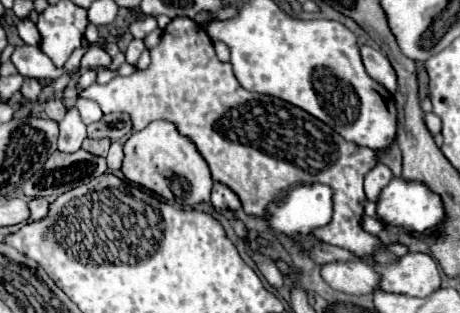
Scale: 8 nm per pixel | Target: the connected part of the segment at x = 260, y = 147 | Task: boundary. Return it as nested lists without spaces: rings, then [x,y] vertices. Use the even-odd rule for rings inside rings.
[[[175,17],[165,27],[161,43],[151,49],[151,65],[145,71],[137,69],[129,77],[115,77],[107,85],[93,83],[91,87],[87,87],[81,93],[81,97],[97,101],[101,105],[103,113],[111,113],[111,111],[129,113],[131,121],[133,121],[133,131],[141,131],[149,123],[159,121],[159,119],[173,123],[177,127],[177,131],[183,137],[187,137],[197,147],[197,151],[203,155],[203,159],[207,161],[207,165],[211,169],[213,181],[227,185],[241,199],[243,211],[247,215],[257,217],[257,219],[267,219],[267,213],[269,213],[267,209],[277,199],[279,191],[289,191],[289,189],[303,185],[303,183],[305,185],[321,183],[321,185],[331,187],[331,191],[333,191],[333,217],[325,227],[313,229],[315,239],[329,243],[329,245],[337,245],[341,249],[347,249],[353,255],[361,257],[365,263],[369,263],[375,269],[375,273],[379,273],[379,277],[381,277],[379,285],[383,291],[425,297],[425,295],[439,289],[441,279],[439,279],[437,265],[435,265],[431,255],[407,253],[391,263],[377,263],[373,259],[381,251],[383,243],[379,237],[375,237],[363,229],[363,217],[365,217],[363,179],[379,163],[379,155],[387,155],[387,149],[373,151],[367,147],[347,143],[339,133],[335,133],[329,125],[315,119],[307,111],[303,111],[287,101],[281,101],[277,97],[271,97],[271,95],[245,91],[233,75],[231,63],[223,63],[217,59],[213,41],[203,31],[203,27],[197,25],[193,19]]]

